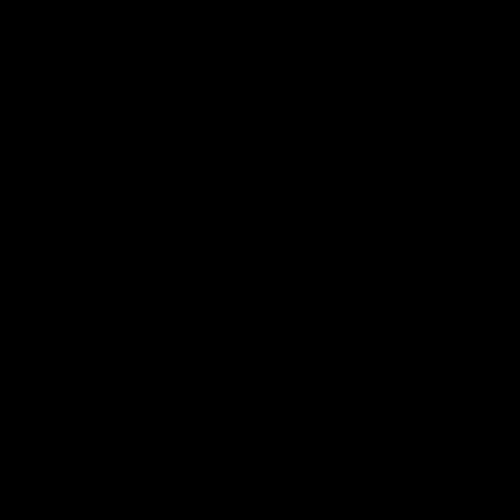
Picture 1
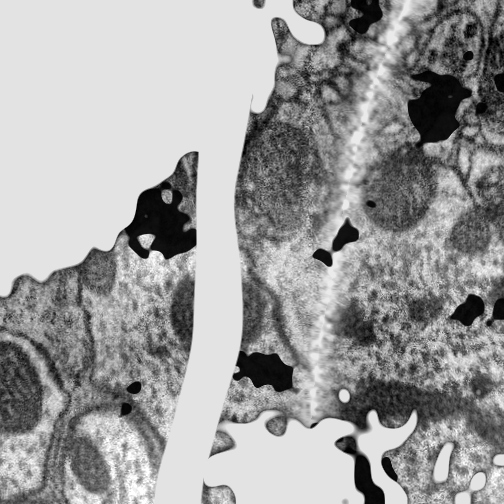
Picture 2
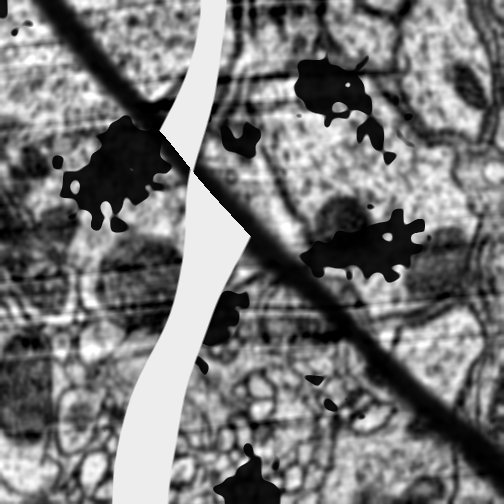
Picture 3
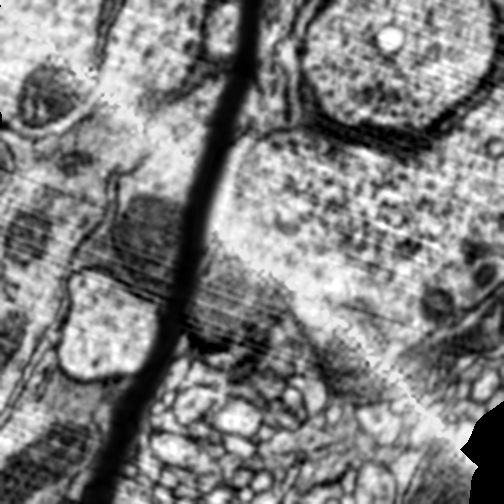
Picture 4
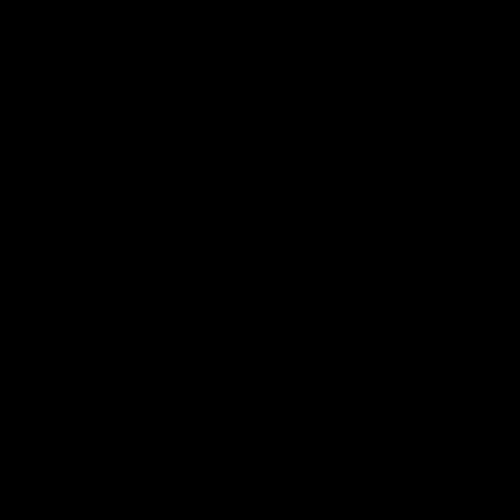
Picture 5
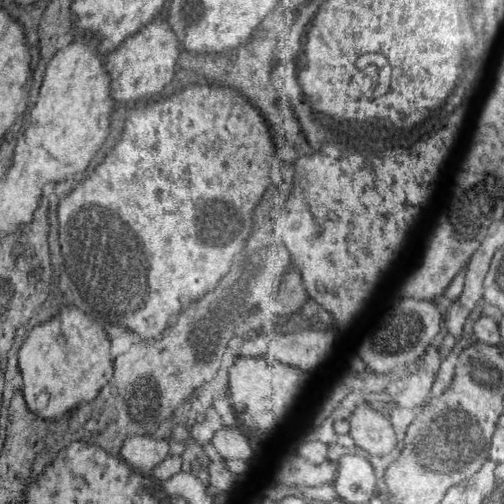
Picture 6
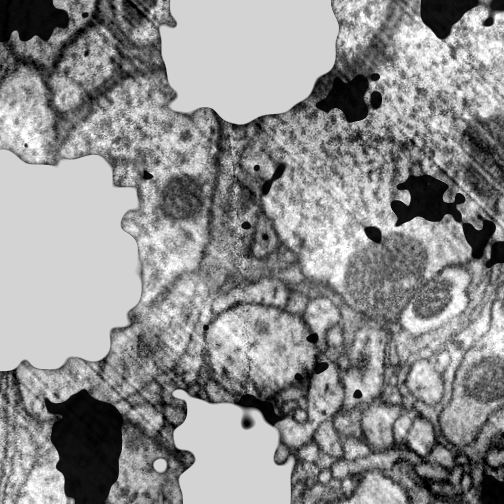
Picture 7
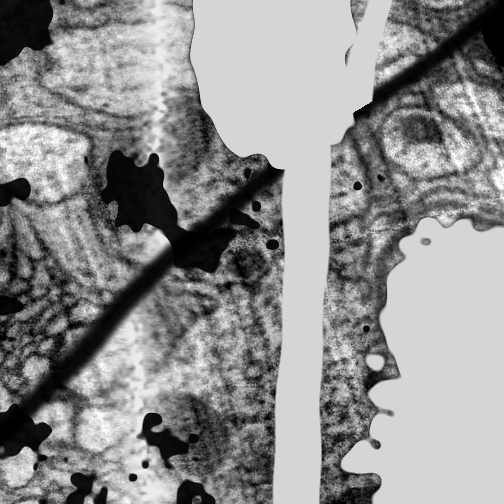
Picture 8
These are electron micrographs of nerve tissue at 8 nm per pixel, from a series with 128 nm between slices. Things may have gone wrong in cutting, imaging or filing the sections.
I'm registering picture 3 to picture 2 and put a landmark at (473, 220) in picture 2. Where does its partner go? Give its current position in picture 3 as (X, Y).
(66, 244)

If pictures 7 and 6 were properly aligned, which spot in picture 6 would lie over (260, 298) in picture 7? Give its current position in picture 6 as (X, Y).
(289, 344)

